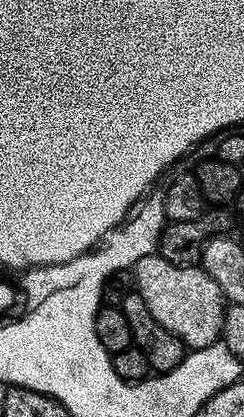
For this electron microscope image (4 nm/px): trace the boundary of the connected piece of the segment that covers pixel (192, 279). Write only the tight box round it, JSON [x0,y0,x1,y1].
[133,253,225,349]

